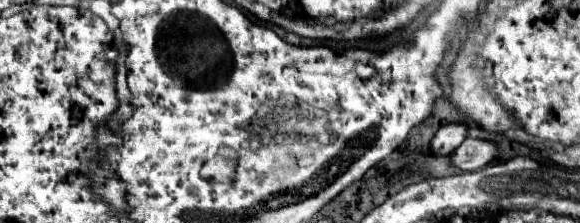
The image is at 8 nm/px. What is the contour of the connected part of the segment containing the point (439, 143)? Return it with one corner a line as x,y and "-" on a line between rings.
459,123
441,127
441,129
435,133
435,137
431,139
431,145
429,145
431,153
433,153
433,155
439,155
439,157
451,155
451,153
463,143
465,133
467,133
465,125
459,125

